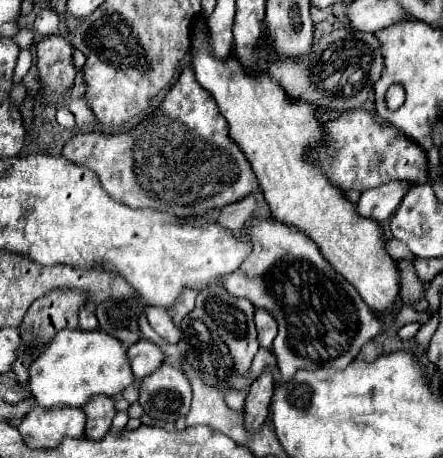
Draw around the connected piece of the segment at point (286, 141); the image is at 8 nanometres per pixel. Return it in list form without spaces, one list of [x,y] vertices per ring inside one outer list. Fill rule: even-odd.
[[[203,23],[195,25],[195,35],[193,35],[193,57],[191,57],[191,65],[195,69],[195,77],[199,81],[199,85],[211,93],[211,97],[215,99],[221,115],[227,119],[229,123],[229,135],[239,143],[239,147],[243,149],[247,161],[251,163],[263,195],[271,207],[273,219],[293,225],[297,227],[301,233],[305,233],[307,237],[311,237],[319,251],[323,253],[323,257],[337,269],[337,273],[341,273],[355,289],[359,289],[359,295],[363,297],[363,301],[373,309],[373,311],[383,311],[387,309],[397,293],[399,293],[399,269],[395,259],[391,259],[385,251],[385,237],[379,229],[379,223],[367,217],[359,217],[355,213],[355,205],[351,201],[345,199],[343,191],[335,185],[329,183],[329,179],[313,165],[305,159],[305,147],[307,145],[315,145],[315,141],[321,139],[319,135],[319,119],[317,119],[317,107],[307,103],[307,101],[291,101],[287,97],[287,93],[279,87],[279,83],[271,81],[271,77],[267,75],[255,75],[253,73],[245,73],[243,65],[237,61],[237,57],[233,55],[229,61],[215,61],[209,55],[209,47],[207,47],[207,31]]]

